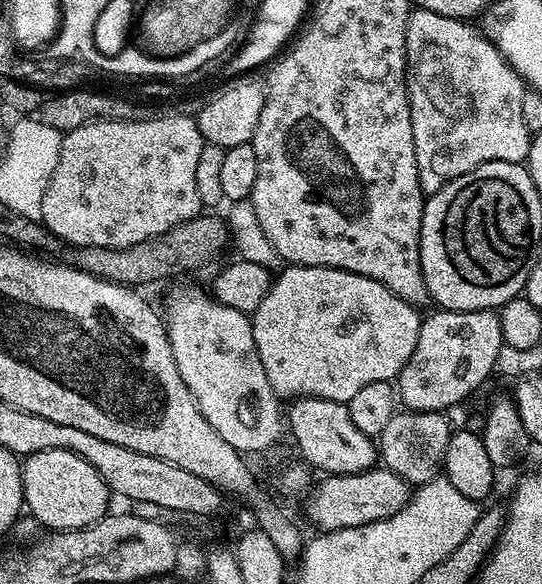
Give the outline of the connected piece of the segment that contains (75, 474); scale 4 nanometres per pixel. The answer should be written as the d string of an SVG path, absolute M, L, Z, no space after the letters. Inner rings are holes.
M47 450L27 455L22 462L24 504L49 531L81 530L109 513L110 491L102 476L69 450Z

